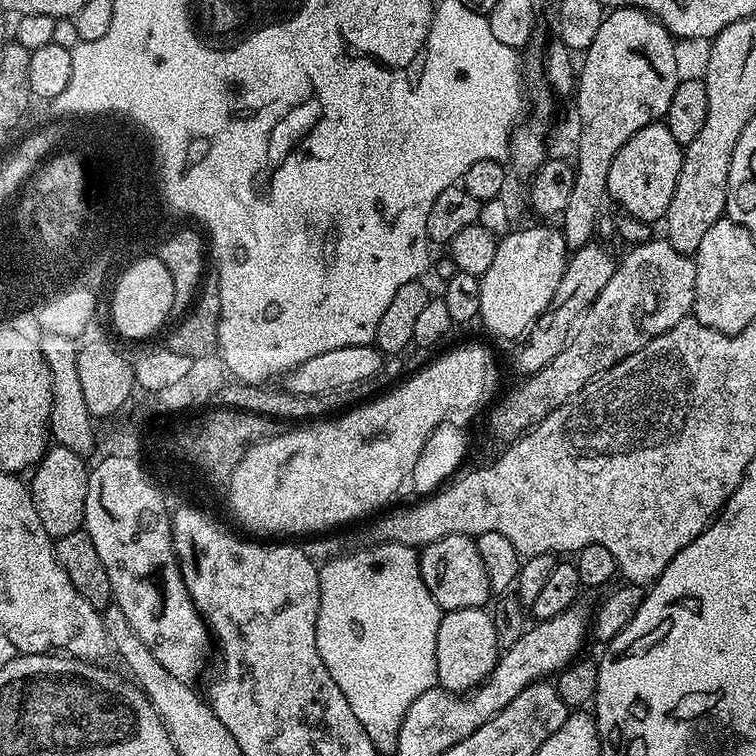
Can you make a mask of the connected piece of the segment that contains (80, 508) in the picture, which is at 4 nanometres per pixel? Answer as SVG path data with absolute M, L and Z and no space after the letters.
M52 446L31 473L33 476L32 480L30 479L30 491L34 510L38 510L38 518L42 518L42 526L50 537L59 538L66 534L74 534L84 527L90 471L89 465L84 464L87 464L85 457L74 454L74 450Z

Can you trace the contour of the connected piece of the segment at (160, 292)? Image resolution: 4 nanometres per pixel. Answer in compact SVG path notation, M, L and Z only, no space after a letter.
M144 255L133 261L115 277L116 289L112 292L112 324L128 340L144 340L152 336L172 316L174 306L174 281L170 279L170 270L160 260L159 255Z

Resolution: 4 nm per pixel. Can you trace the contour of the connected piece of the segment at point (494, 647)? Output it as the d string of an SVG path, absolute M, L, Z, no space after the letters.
M463 608L441 615L436 643L436 679L439 687L457 694L471 692L492 673L496 661L500 659L500 653L491 611L484 608Z

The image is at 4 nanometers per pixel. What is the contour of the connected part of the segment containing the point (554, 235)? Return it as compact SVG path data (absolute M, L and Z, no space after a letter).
M559 227L518 228L499 237L494 262L490 270L480 277L482 302L479 323L484 323L494 335L504 340L523 337L546 306L550 306L550 298L556 296L569 261L570 251Z

